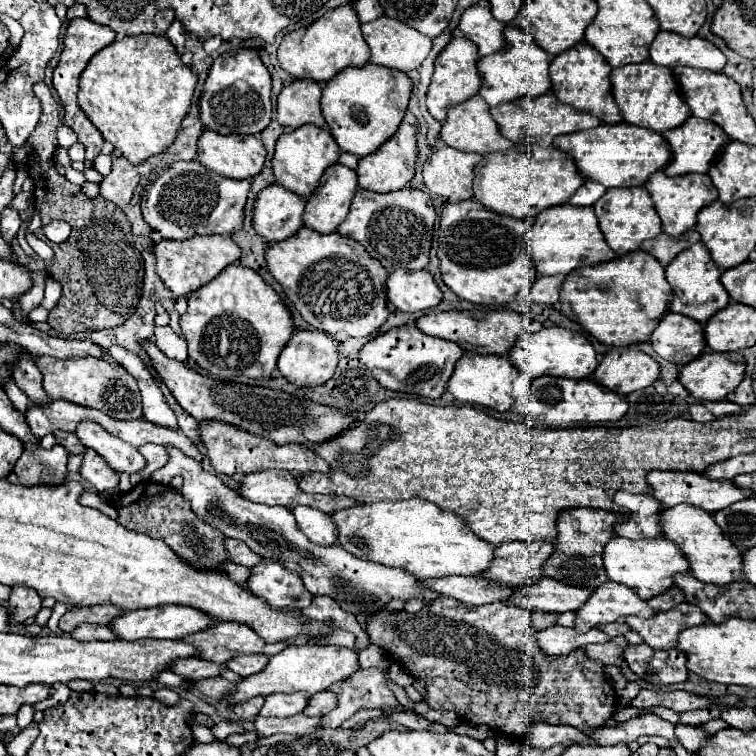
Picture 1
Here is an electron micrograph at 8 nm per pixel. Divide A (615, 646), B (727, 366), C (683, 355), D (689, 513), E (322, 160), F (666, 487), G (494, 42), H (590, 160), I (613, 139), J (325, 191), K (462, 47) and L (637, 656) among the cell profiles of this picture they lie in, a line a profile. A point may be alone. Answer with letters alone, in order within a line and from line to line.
A
B
C
D
E
F
G
H I
J
K
L

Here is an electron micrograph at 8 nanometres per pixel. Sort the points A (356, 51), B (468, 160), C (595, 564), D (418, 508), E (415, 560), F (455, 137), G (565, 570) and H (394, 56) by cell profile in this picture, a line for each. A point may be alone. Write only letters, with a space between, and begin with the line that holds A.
A
B
C G
D E
F
H

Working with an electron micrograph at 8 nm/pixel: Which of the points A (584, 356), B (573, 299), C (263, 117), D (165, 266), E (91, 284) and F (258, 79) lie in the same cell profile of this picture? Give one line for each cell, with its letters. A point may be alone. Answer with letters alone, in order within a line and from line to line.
A
B
C F
D
E

